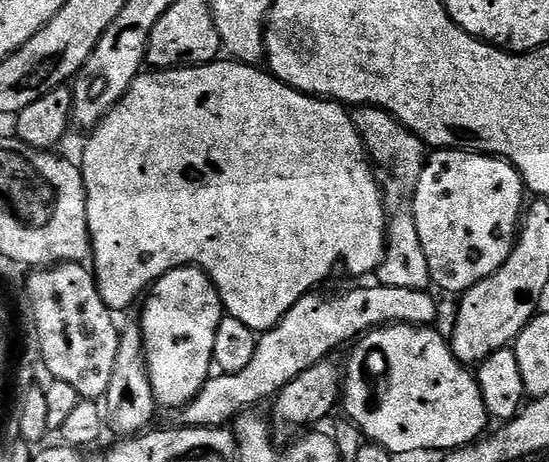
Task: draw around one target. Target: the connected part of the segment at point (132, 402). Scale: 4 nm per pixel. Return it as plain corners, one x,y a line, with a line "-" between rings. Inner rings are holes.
140,327
124,329
119,342
119,354
115,354
115,370
111,370
111,382
103,397
103,411
108,427
118,432
118,437
129,438
141,434
150,427
153,415
159,412
155,394
151,390
149,371
145,365
145,343

